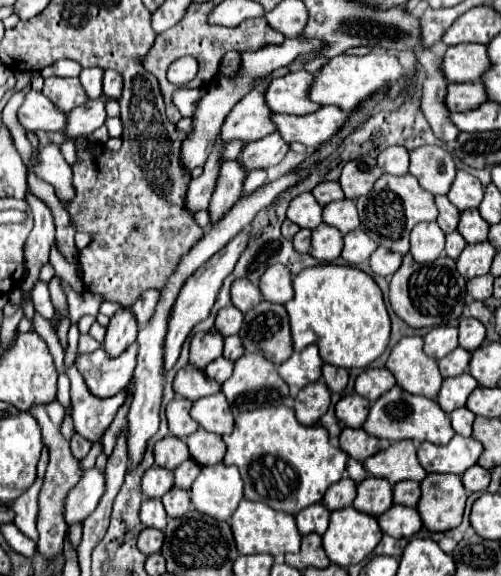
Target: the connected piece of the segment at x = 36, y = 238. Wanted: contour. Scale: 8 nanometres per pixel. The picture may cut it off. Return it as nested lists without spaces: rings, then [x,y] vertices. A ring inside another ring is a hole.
[[[32,192],[28,194],[28,204],[34,216],[34,230],[30,232],[26,244],[24,244],[24,280],[20,282],[20,290],[24,294],[24,300],[32,300],[30,292],[40,280],[40,268],[48,262],[50,246],[54,242],[54,218],[50,208]]]

